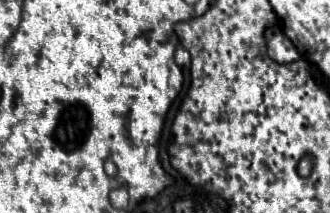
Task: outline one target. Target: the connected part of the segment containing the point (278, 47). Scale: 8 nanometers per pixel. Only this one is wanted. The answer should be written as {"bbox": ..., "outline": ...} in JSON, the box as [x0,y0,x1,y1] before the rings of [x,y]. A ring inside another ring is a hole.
{"bbox":[267,30,300,64],"outline":[[[276,30],[272,34],[272,38],[267,41],[267,55],[278,64],[288,64],[288,62],[294,62],[300,58],[294,44],[280,30]]]}

